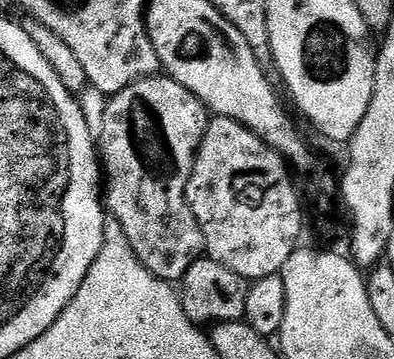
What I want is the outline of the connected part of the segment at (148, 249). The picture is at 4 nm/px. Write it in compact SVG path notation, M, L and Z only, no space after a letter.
M165 74L145 76L106 102L104 130L100 137L100 164L105 176L104 204L112 219L120 222L124 238L128 238L136 258L161 280L181 281L182 276L188 274L188 266L204 252L202 231L186 203L186 191L194 159L211 119L211 113L196 94Z

